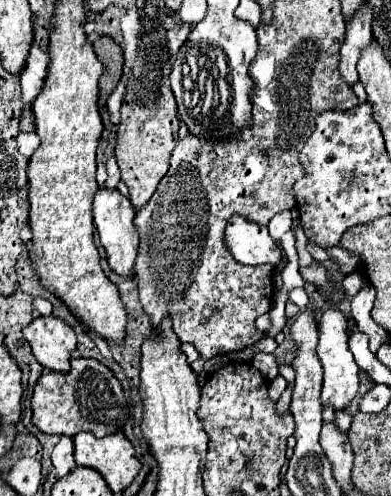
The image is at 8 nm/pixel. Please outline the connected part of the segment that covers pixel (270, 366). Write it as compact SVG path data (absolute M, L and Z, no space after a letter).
M265 353L265 355L255 355L251 363L263 373L263 377L265 377L267 381L279 377L279 365L277 365L277 361L275 361L275 355L269 355L269 353Z

